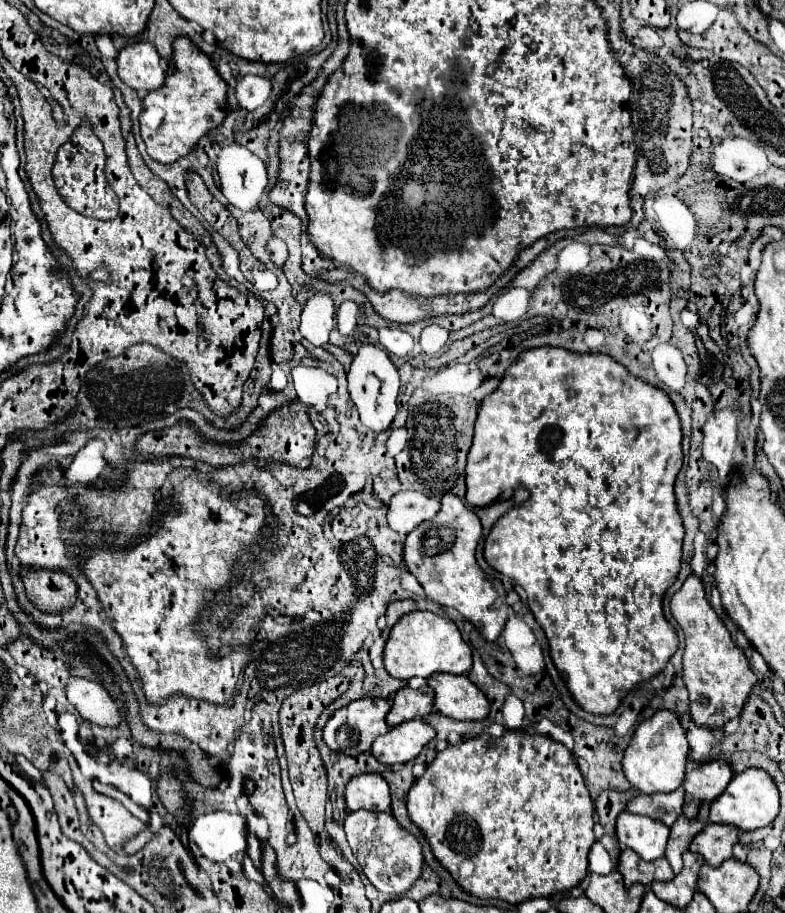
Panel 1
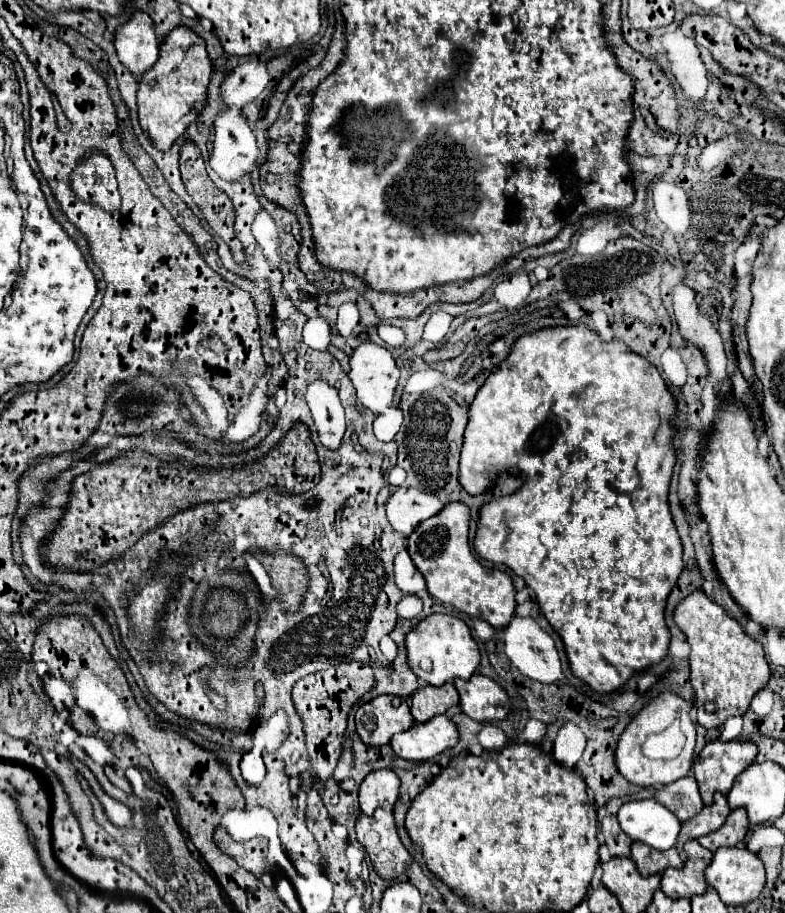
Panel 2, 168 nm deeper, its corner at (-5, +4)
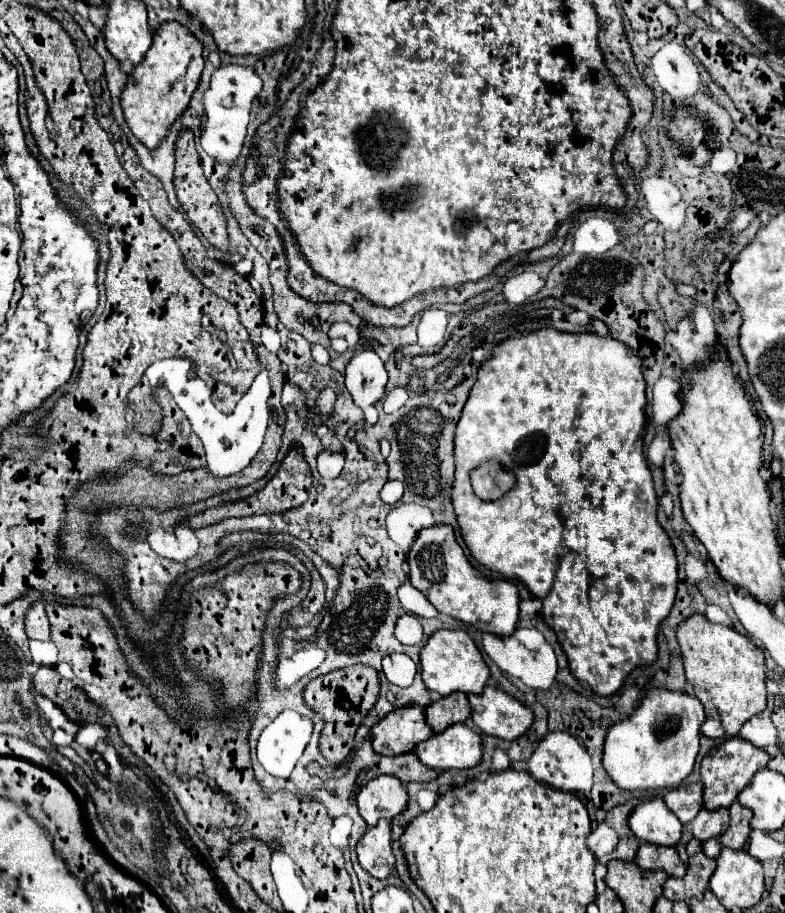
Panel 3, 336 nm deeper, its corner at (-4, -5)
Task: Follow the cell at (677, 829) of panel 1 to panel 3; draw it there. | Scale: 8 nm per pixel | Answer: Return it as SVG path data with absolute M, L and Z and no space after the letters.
M718 808L718 810L702 810L692 822L684 824L682 828L682 838L676 846L680 860L686 862L686 844L692 838L698 838L700 842L706 842L710 838L720 836L730 824L730 812L726 808Z

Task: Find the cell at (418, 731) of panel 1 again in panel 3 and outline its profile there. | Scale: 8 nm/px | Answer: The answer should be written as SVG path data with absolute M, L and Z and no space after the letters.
M452 724L452 728L416 744L414 754L424 766L436 770L472 768L480 762L482 742L480 734L464 724Z

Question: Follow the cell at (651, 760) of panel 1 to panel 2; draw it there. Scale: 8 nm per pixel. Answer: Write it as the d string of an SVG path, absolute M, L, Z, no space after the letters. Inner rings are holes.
M663 691L657 697L653 697L631 719L631 723L625 727L625 731L621 733L617 747L615 747L615 765L629 783L641 785L641 787L663 787L663 785L673 783L675 779L681 779L689 773L689 769L693 765L693 749L695 749L695 723L691 721L689 711L691 711L691 703L687 703L681 695L677 695L673 691ZM677 713L681 713L681 717L683 717L683 731L685 731L685 737L687 737L681 755L677 759L671 759L671 761L651 761L651 759L647 759L641 751L641 743L647 739L647 735L661 731L665 725L669 725L675 719Z

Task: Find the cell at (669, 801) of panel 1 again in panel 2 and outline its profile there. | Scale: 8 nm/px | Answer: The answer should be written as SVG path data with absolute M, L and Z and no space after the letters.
M693 773L661 787L655 793L655 799L661 801L669 811L673 811L681 821L695 817L703 809L703 801Z

